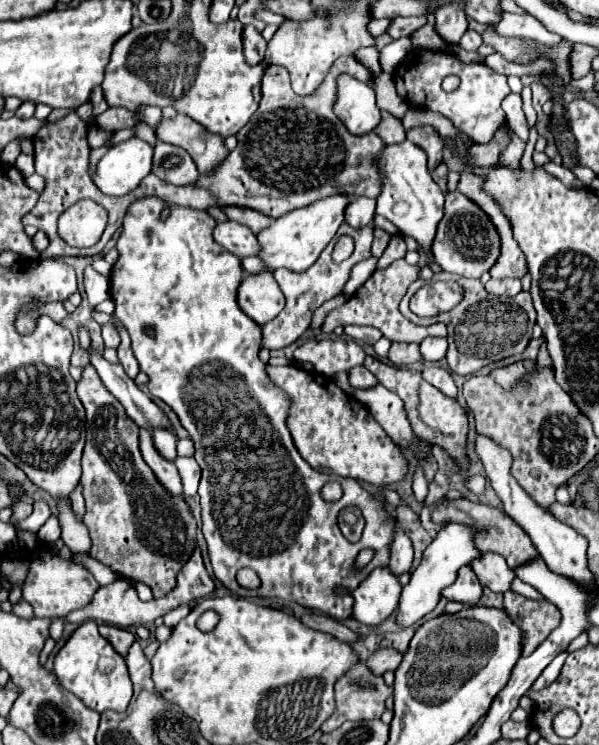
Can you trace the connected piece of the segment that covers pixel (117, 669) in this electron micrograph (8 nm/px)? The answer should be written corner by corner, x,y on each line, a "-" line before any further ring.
95,622
81,624
71,634
71,638
55,656
53,672
65,690
79,696
87,704
87,708
95,712
103,712
103,710
125,712
129,706
133,690
131,690
131,680
125,666
125,658
119,656
113,650
113,646
99,634

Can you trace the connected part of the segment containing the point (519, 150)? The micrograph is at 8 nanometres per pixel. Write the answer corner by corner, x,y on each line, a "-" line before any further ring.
511,130
509,144
501,150
497,166
509,168
509,170
519,170
519,162
521,162
521,156
523,156
523,152
525,152
525,144
527,144
527,142
521,140
521,138

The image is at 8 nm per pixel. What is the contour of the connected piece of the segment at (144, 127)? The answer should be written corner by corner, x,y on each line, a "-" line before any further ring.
139,122
139,124
135,126
135,132
137,132
137,136
139,136
139,138
143,138
145,142
149,142
151,146
155,146
155,144
157,144
155,130
153,130
149,124
145,124
145,122

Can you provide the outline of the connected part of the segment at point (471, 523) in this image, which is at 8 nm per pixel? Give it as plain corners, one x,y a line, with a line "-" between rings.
445,498
437,508
433,508
431,520
435,524
441,524
441,526
451,524
451,522
469,526
475,532
475,538
473,538
475,546
481,552
497,552
497,554
501,554
511,568
515,568
515,566
535,558
535,556
539,556
535,552
533,544
529,542
529,536
503,510
497,510
497,508
491,508
491,506
483,506
483,504
473,504
469,500
455,500
455,502
451,502
451,500

